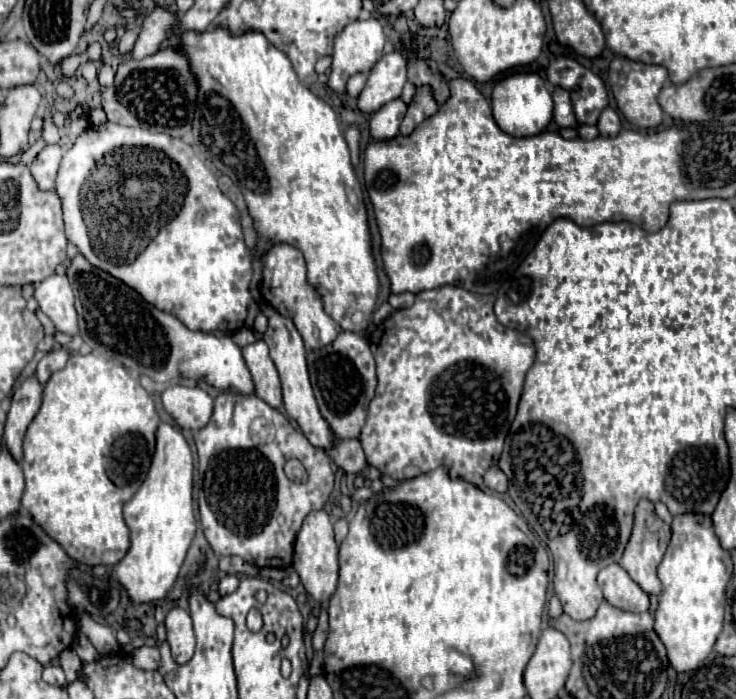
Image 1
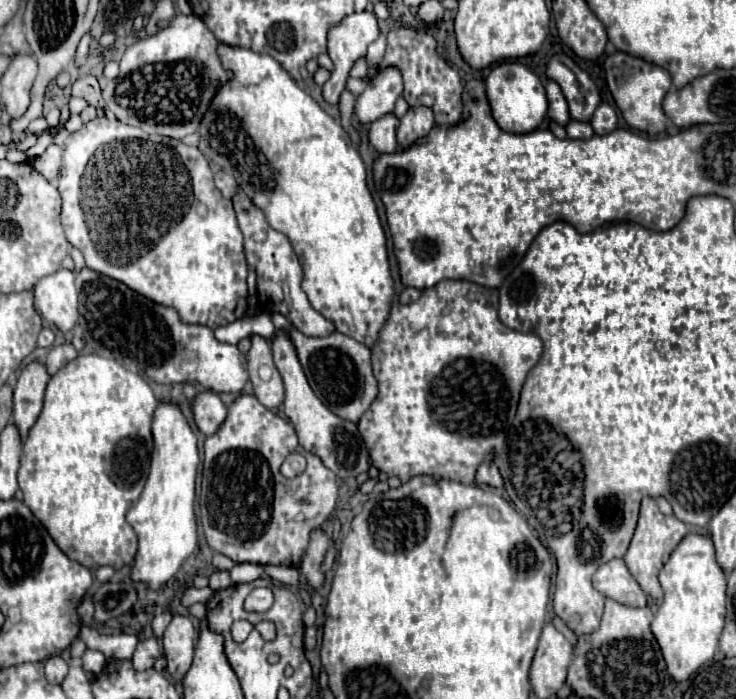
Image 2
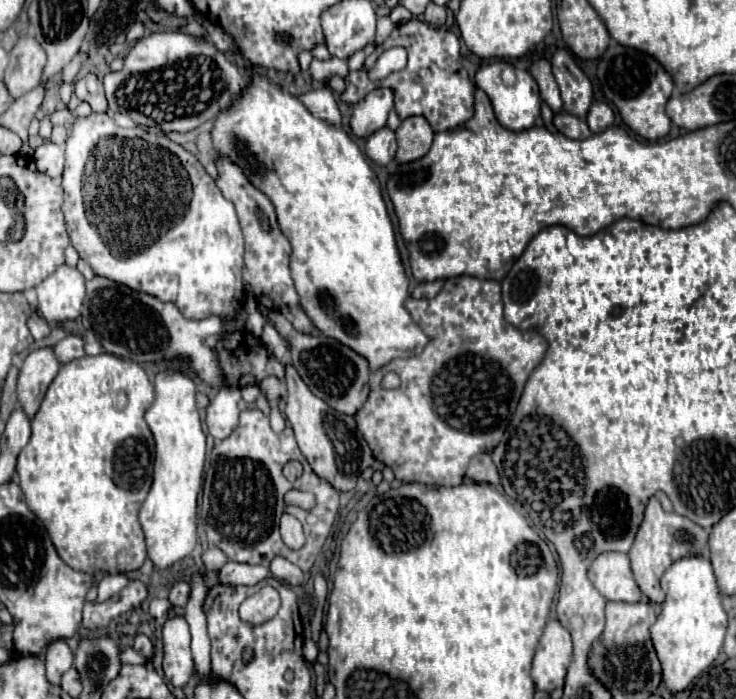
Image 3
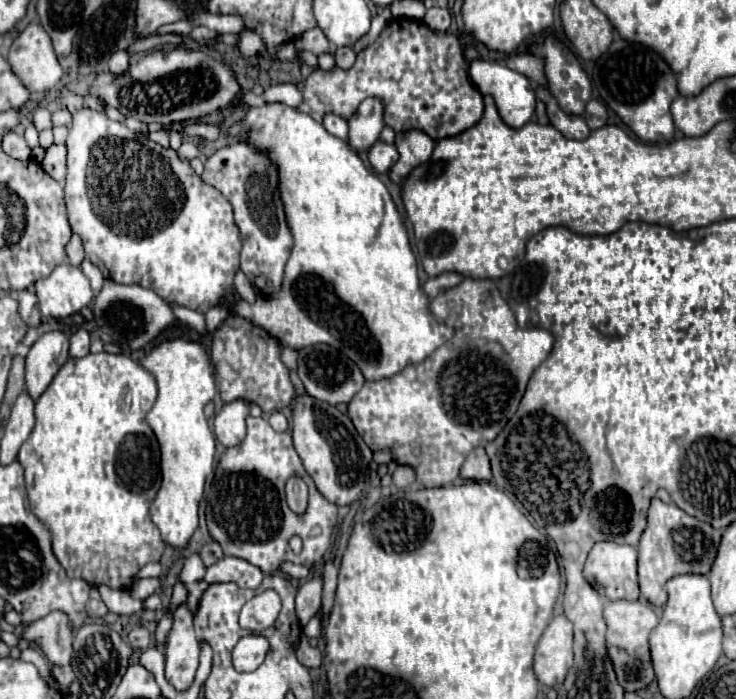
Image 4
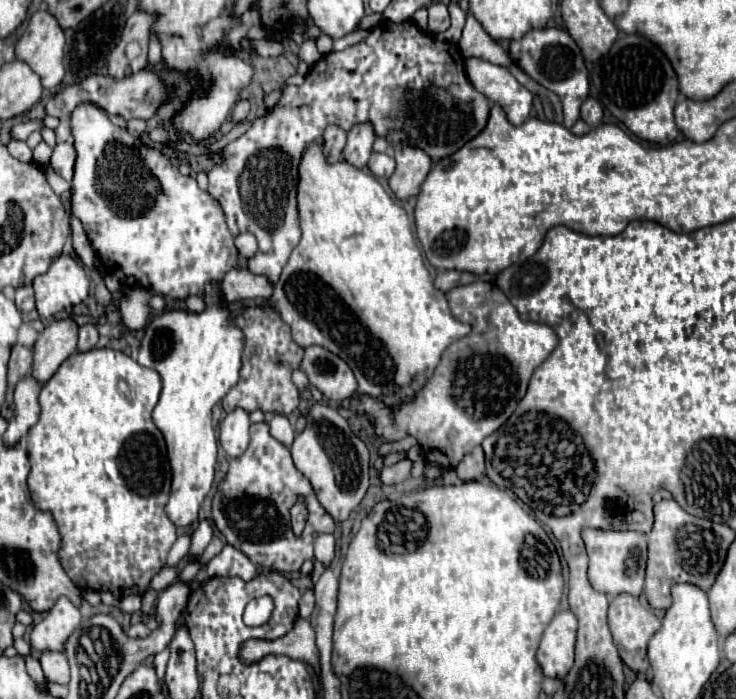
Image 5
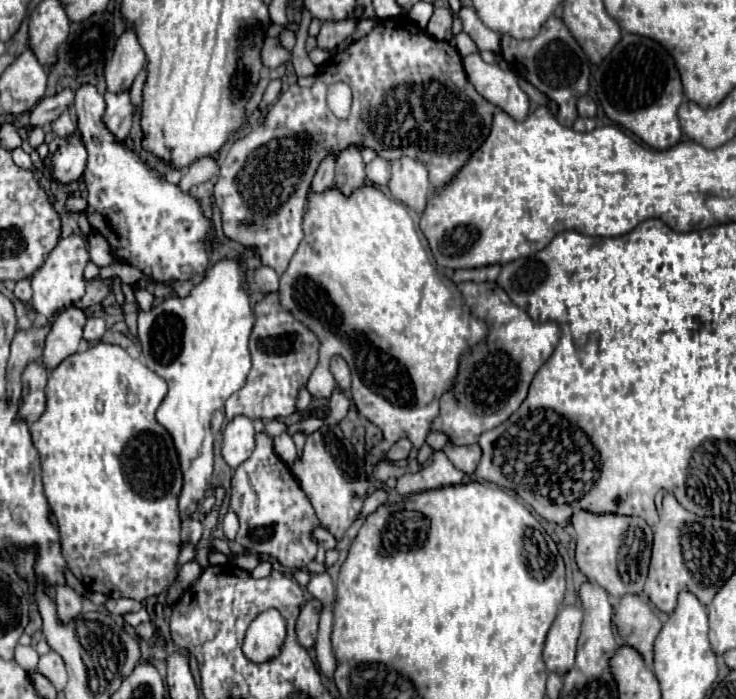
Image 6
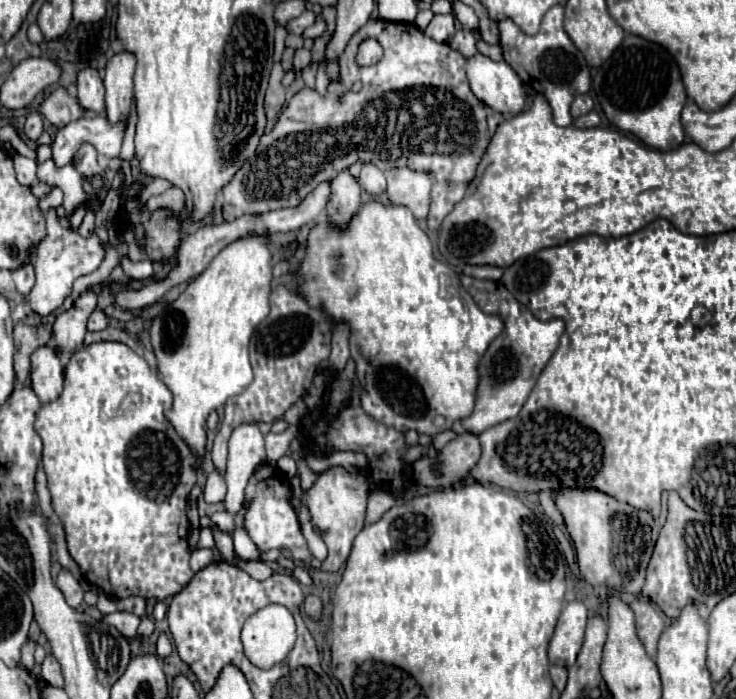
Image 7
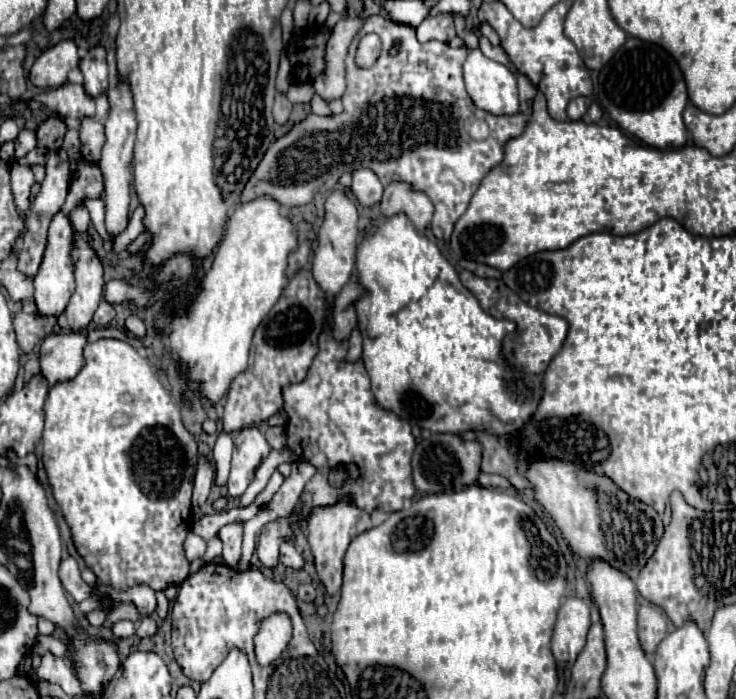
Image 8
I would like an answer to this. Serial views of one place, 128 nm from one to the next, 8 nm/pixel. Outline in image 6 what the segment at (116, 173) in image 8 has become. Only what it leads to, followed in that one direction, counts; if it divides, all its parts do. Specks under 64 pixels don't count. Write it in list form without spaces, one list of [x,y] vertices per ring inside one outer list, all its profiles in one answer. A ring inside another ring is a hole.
[[[126,28],[126,32],[118,38],[114,56],[106,66],[106,86],[110,92],[122,92],[122,88],[130,88],[138,72],[144,68],[144,50],[138,44],[136,32]]]

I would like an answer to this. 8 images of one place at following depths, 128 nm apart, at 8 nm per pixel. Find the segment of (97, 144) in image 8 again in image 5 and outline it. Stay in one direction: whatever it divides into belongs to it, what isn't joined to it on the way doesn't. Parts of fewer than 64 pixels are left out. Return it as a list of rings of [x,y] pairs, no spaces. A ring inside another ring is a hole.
[[[56,144],[52,158],[50,158],[50,166],[66,182],[70,182],[74,176],[74,160],[76,160],[76,152],[74,152],[72,144]]]

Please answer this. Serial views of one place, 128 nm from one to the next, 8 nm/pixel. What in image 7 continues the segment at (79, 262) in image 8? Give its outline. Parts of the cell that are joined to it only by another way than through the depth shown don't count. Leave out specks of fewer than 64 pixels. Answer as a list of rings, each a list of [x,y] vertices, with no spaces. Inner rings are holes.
[[[86,290],[80,294],[80,298],[74,302],[74,306],[66,312],[62,312],[54,322],[54,342],[58,354],[70,354],[78,346],[82,346],[84,334],[86,334],[86,320],[96,308],[96,294],[92,290]]]

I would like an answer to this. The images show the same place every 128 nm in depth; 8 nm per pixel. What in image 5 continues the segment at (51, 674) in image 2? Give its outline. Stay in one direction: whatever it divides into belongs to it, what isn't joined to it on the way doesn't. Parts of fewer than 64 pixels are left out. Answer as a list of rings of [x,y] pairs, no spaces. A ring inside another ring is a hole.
[[[60,598],[48,616],[32,626],[30,632],[30,646],[36,652],[64,652],[66,640],[80,624],[80,610],[70,604],[70,600]]]

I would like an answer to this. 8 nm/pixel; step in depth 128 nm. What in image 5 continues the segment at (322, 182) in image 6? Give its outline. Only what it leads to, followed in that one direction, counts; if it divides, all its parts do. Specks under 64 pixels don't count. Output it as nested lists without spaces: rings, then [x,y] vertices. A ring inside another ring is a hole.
[[[330,124],[326,130],[324,130],[324,152],[328,156],[330,162],[338,160],[342,156],[342,150],[344,150],[344,144],[346,144],[346,132],[340,128],[340,126],[334,126]]]

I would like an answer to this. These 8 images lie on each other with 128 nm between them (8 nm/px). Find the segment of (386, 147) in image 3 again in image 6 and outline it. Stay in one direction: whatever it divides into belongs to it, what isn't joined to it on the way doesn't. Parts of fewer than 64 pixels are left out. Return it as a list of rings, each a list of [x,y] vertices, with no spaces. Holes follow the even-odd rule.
[[[376,156],[372,162],[366,164],[366,176],[376,186],[386,186],[390,180],[390,164],[388,160]]]

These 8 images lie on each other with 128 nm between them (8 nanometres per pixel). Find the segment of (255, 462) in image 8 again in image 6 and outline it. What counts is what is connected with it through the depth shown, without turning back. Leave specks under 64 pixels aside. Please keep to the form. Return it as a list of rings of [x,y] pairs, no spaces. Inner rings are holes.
[[[234,416],[222,436],[222,456],[230,468],[238,468],[244,460],[250,458],[254,450],[254,426],[246,416]],[[228,512],[222,520],[222,528],[224,528],[224,536],[226,540],[234,540],[236,532],[238,532],[238,518],[234,516],[234,512]]]

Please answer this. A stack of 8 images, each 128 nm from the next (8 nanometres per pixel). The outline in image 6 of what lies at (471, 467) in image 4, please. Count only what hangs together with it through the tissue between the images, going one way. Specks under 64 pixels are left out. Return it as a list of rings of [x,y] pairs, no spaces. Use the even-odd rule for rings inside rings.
[[[446,444],[444,446],[444,452],[446,456],[450,458],[450,462],[462,470],[464,474],[474,474],[478,462],[480,462],[480,456],[482,456],[482,450],[478,444],[472,444],[472,446],[466,446],[466,448],[458,448],[454,444]]]

